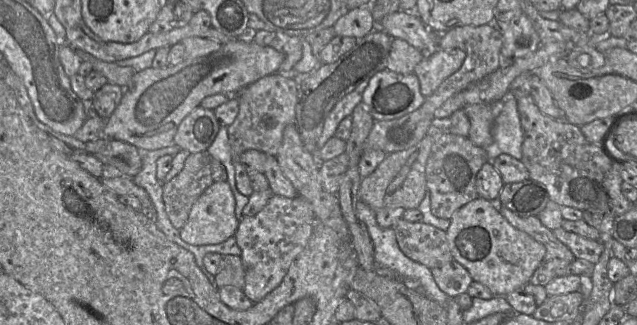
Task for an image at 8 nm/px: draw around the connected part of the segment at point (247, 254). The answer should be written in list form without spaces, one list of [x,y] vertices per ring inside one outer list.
[[[273,194],[256,215],[242,217],[235,239],[241,249],[245,271],[243,291],[253,303],[262,300],[281,283],[292,262],[307,245],[315,224],[316,216],[311,204],[299,195],[287,198]]]

